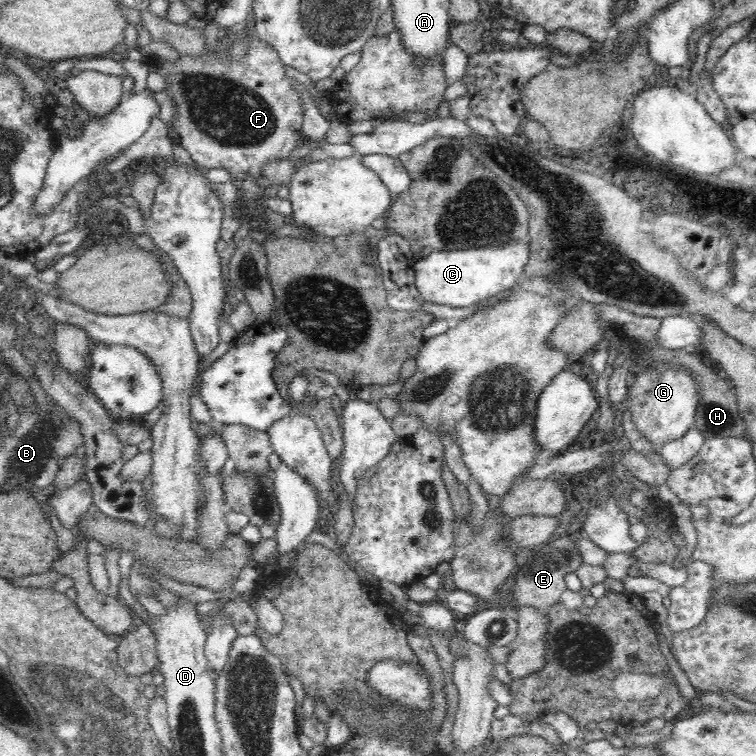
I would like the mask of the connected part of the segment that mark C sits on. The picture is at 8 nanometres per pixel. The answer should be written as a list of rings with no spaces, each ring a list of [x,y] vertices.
[[[529,241],[510,242],[510,246],[484,246],[468,250],[432,251],[425,258],[412,261],[415,285],[424,298],[432,304],[452,308],[474,306],[505,290],[512,290],[520,278],[530,256]]]

